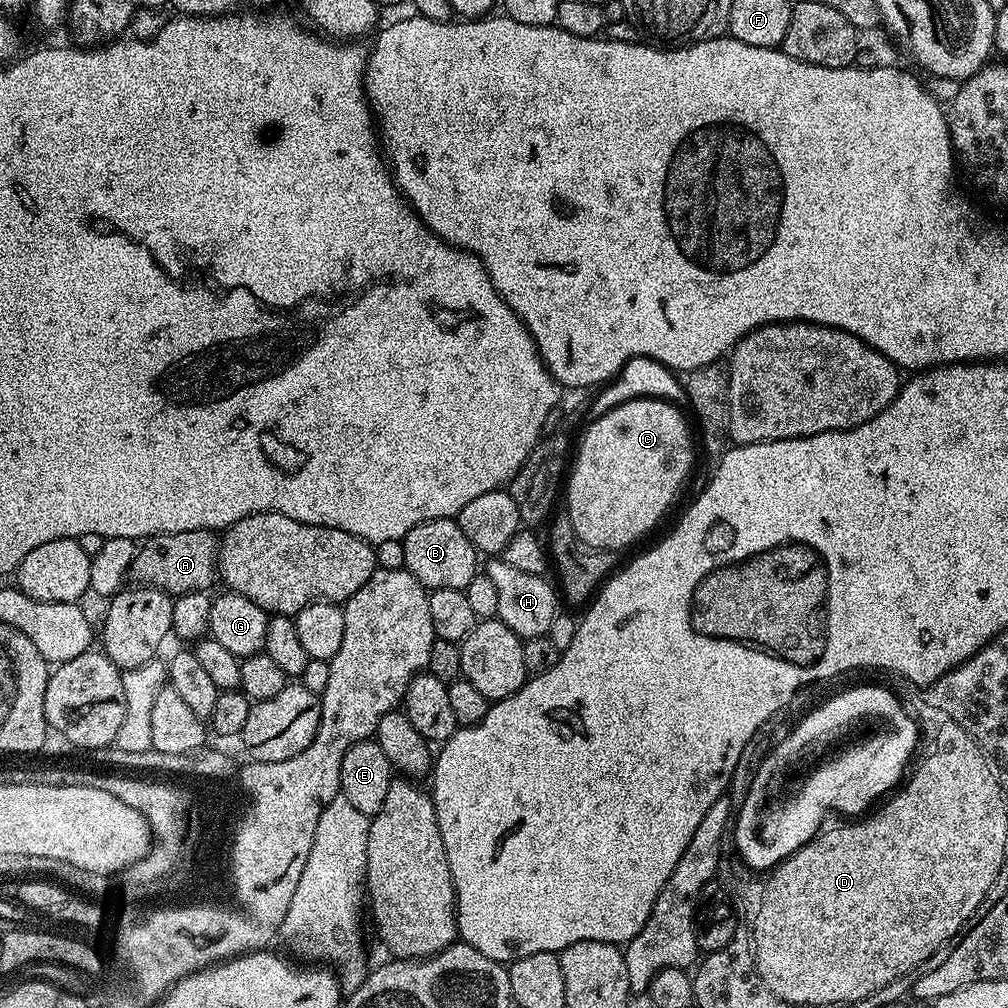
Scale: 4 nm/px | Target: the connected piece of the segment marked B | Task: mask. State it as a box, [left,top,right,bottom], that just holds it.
[404,519,478,588]

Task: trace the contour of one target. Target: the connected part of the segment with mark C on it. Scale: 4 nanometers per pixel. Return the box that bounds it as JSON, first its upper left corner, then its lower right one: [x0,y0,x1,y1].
[566,400,692,550]

